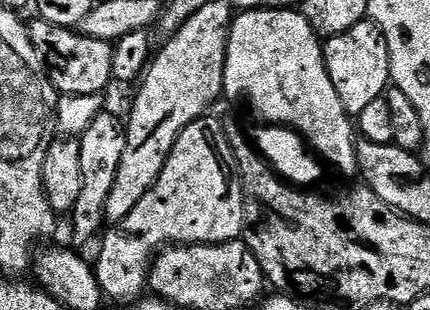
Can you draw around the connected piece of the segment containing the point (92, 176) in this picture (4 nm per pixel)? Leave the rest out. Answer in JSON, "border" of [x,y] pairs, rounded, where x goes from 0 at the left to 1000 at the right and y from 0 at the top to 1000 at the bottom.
{"border":[[[237,355],[228,374],[214,381],[205,413],[179,442],[179,455],[186,471],[186,639],[177,639],[177,665],[167,677],[174,790],[205,784],[219,758],[230,758],[240,732],[251,626],[260,619],[279,510],[293,468],[286,390],[274,390],[251,355]]]}

